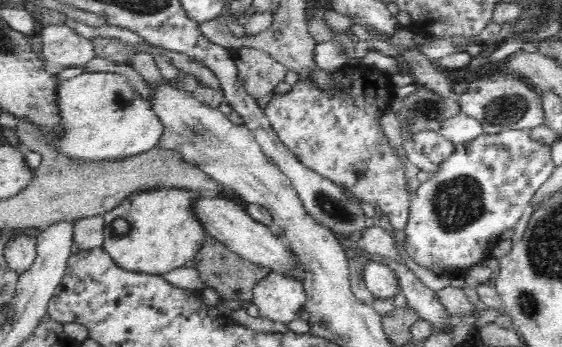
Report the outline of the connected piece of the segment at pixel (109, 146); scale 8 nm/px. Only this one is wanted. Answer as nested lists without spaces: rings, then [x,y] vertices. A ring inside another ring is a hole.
[[[83,72],[58,83],[58,102],[62,109],[62,125],[66,136],[52,143],[61,153],[78,157],[83,161],[101,161],[103,159],[123,159],[145,153],[162,139],[164,125],[154,112],[149,100],[135,92],[123,74],[115,72]]]

